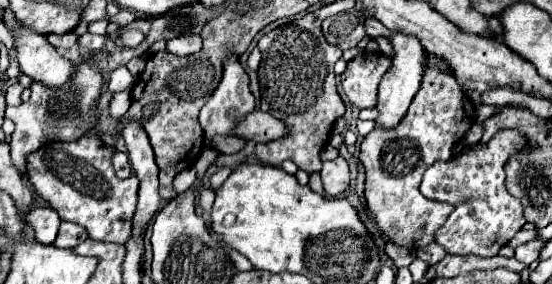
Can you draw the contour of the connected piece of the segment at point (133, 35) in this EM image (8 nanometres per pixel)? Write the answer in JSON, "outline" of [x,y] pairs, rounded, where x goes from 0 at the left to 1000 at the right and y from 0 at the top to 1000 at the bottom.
{"outline":[[[221,102],[217,137],[221,137],[225,165],[250,165],[257,151],[257,137],[261,137],[261,116],[254,116],[246,102]]]}

